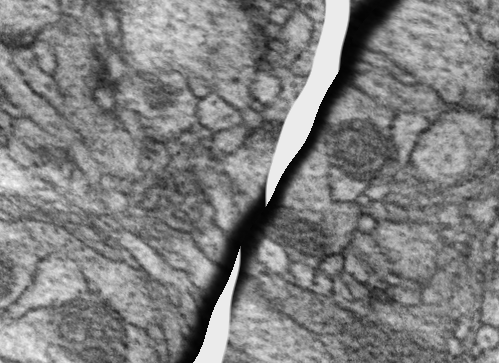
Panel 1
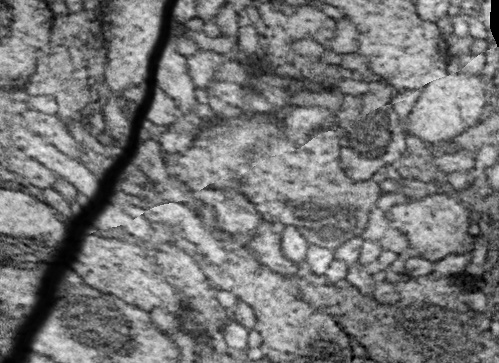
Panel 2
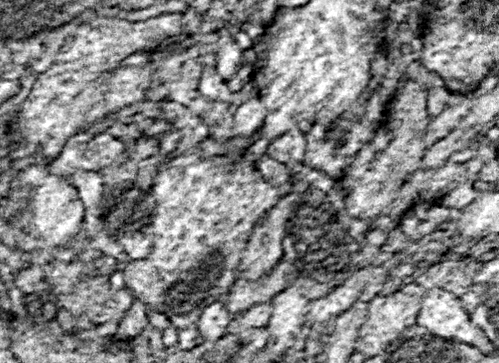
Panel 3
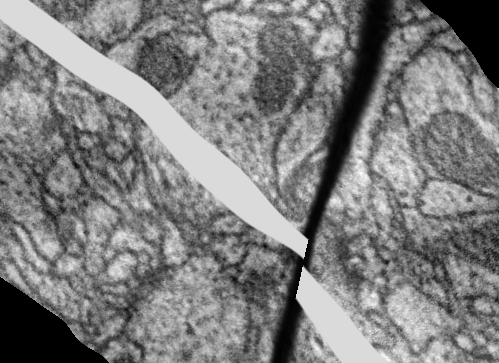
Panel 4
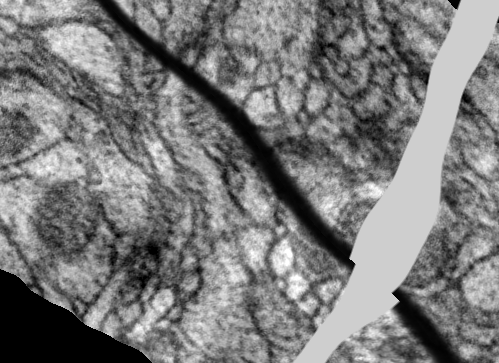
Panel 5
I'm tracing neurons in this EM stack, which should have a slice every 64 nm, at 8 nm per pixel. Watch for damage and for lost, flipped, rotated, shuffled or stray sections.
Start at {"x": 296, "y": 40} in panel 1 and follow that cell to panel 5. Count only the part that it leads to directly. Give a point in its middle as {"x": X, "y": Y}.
{"x": 354, "y": 44}

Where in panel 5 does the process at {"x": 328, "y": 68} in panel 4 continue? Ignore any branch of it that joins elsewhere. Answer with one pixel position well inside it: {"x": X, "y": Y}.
{"x": 259, "y": 198}

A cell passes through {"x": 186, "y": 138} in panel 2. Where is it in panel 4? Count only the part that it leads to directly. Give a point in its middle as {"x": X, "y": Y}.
{"x": 232, "y": 223}

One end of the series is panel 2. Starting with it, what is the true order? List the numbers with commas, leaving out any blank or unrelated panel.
2, 5, 1, 3, 4

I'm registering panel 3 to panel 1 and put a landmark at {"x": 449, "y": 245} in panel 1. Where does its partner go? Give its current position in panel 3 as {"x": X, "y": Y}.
{"x": 41, "y": 296}

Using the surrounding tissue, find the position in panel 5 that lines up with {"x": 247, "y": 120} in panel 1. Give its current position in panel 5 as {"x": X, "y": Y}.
{"x": 288, "y": 127}

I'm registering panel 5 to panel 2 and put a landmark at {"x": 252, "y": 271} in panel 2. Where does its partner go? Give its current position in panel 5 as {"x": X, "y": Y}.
{"x": 232, "y": 255}

